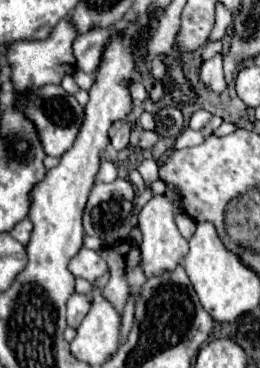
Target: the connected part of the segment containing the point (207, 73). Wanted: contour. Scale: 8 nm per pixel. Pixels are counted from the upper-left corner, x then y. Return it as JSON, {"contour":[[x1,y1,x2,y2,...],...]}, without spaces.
{"contour":[[220,54,210,58,210,60,206,60,202,64,202,68,200,68,200,80,214,94,222,94,226,90,226,82,224,82,224,74,222,74,222,56]]}

